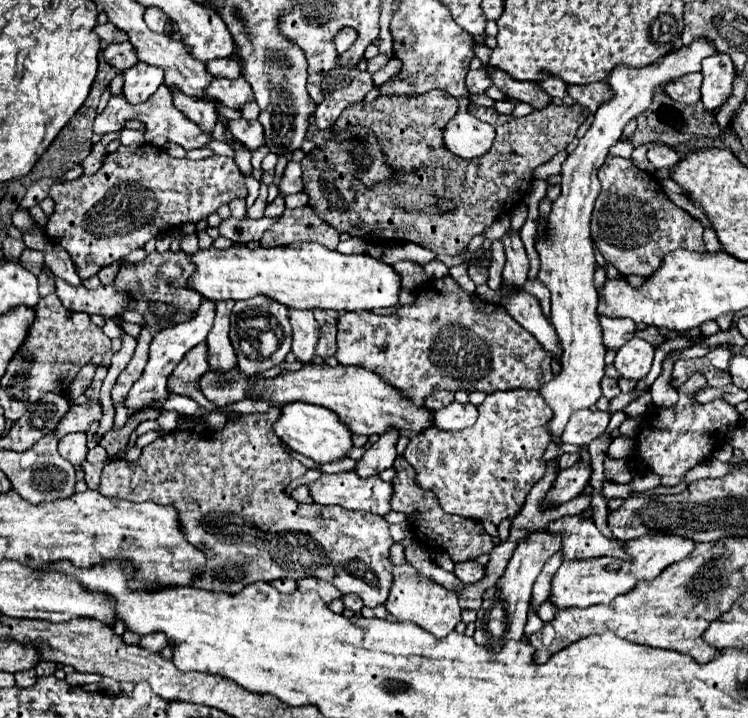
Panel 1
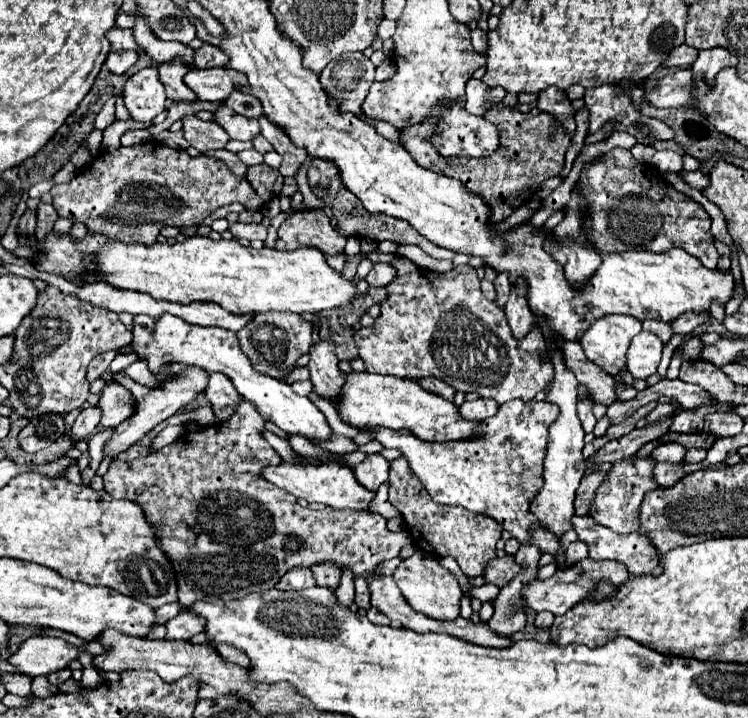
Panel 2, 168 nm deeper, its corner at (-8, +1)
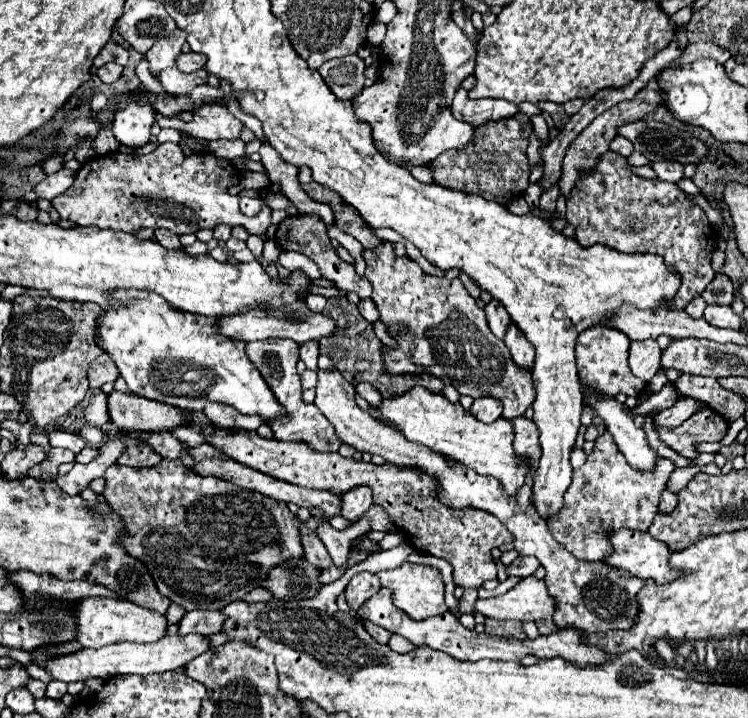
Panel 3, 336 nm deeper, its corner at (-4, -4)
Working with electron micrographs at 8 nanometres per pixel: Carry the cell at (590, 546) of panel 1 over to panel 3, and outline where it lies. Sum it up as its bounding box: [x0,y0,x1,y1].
[602,530,676,584]

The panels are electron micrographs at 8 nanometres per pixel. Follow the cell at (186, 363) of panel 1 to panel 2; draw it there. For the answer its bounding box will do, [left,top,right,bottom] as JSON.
[104,371,208,459]

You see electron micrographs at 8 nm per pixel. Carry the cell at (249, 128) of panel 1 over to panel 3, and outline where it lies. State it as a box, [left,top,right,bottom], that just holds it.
[184,104,244,140]

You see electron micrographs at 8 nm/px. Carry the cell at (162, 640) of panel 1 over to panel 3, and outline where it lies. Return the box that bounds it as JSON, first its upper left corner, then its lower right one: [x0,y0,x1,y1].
[178,610,226,636]

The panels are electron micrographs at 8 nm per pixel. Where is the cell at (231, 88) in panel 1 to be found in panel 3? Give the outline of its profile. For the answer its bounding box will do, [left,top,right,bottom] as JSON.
[158,68,208,94]

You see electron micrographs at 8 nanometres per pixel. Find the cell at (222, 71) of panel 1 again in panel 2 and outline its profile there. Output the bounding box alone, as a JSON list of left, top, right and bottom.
[192,45,228,69]

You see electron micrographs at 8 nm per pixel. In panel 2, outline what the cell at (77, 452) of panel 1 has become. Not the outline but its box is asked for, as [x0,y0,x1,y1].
[72,405,100,439]

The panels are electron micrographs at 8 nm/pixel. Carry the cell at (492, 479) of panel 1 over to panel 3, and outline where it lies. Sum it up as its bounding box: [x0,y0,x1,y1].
[314,368,644,634]

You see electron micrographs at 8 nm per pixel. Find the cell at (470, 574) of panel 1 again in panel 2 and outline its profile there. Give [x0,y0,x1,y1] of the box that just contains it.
[484,555,520,587]

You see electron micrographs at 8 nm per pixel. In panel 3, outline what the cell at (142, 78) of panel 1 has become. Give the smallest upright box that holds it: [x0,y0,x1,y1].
[114,104,154,146]

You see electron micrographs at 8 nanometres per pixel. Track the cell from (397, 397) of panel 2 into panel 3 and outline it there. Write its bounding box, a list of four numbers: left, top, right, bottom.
[374,386,530,494]

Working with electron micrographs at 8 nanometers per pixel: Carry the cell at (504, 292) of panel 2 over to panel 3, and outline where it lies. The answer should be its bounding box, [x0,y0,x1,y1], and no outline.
[484,300,510,338]

